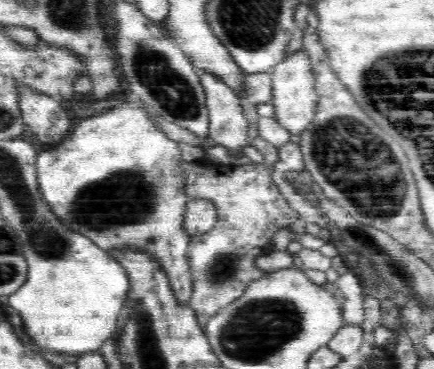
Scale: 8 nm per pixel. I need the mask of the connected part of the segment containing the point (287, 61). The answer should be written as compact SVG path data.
M305 48L295 50L287 54L271 70L273 72L275 119L292 134L304 133L315 120L322 100L322 95L317 90L316 67L313 65L309 52Z

